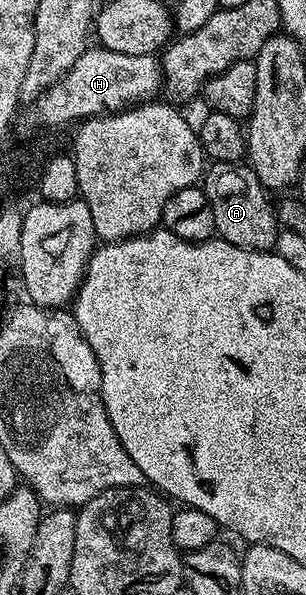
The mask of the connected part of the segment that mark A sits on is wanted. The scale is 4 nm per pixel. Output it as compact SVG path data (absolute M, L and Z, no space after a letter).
M212 163L202 176L202 186L214 209L214 229L219 238L248 250L273 250L280 230L267 190L251 166L244 163Z

